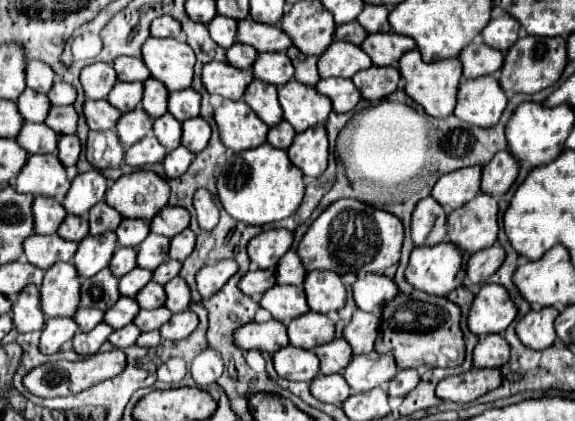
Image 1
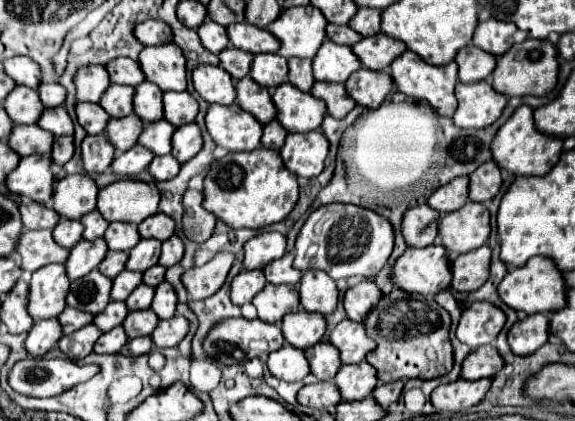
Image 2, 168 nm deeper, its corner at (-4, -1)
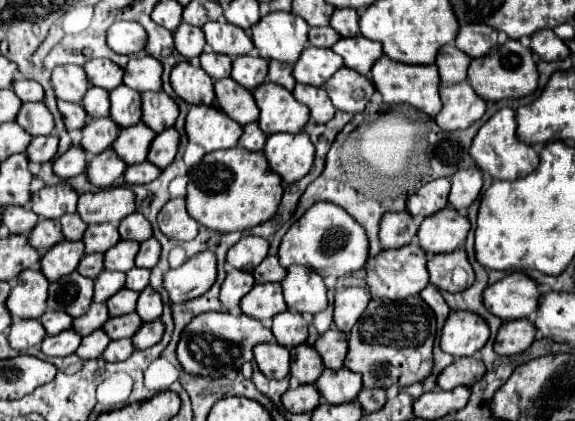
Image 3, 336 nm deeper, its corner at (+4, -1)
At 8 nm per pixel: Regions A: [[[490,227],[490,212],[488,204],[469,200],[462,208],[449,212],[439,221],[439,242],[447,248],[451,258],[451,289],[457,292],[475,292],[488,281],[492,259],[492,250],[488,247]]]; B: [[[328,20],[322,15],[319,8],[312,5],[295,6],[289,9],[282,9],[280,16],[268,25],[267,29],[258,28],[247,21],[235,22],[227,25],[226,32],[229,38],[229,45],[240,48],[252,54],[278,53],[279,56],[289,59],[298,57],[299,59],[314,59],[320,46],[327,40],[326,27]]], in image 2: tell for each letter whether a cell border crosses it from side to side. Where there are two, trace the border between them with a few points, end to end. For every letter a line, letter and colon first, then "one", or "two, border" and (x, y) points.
A: two, border (486, 245), (484, 244), (452, 256)
B: two, border (266, 29), (278, 40), (277, 52)

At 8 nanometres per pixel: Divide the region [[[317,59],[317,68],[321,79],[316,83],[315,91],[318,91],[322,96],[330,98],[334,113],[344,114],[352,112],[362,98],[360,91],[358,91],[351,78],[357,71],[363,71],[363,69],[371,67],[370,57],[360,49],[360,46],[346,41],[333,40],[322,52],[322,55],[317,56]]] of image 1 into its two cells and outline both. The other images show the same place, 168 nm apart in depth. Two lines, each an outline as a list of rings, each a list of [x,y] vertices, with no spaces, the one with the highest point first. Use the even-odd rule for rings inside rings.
[[[339,40],[331,41],[317,59],[318,73],[322,79],[352,78],[357,71],[363,71],[372,65],[370,57],[360,46]]]
[[[321,78],[315,85],[315,91],[330,98],[332,111],[338,114],[352,112],[362,99],[351,78]]]

